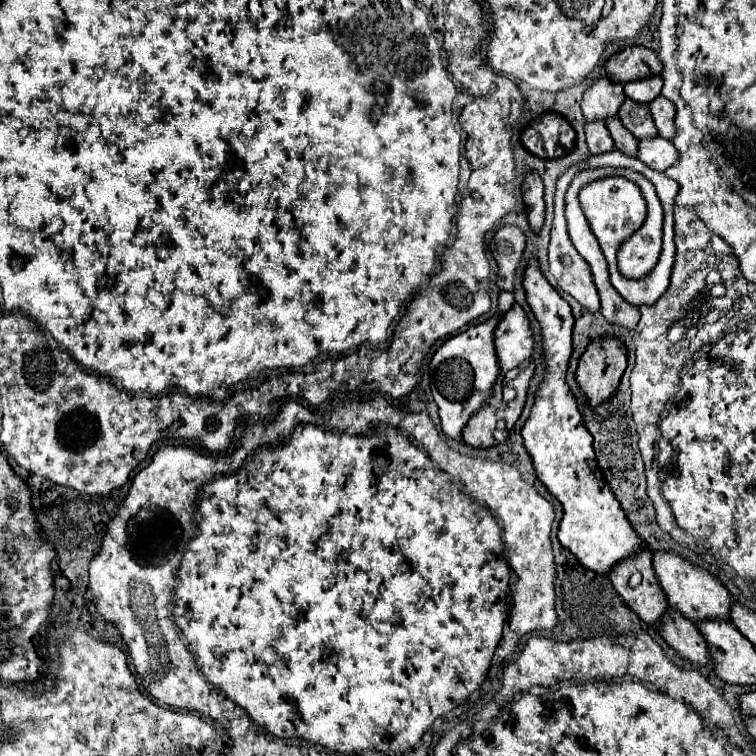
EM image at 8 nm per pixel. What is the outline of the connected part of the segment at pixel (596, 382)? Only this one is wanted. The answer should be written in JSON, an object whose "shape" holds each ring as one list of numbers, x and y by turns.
{"shape":[[616,338,594,340,578,362,576,382,588,400,588,408,610,400,626,370,626,348]]}

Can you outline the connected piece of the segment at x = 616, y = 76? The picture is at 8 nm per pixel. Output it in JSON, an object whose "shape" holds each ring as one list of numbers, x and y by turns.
{"shape":[[642,46,626,48,614,54,606,62,608,78,620,84,628,84,634,80,650,78,650,76,660,76,660,72,662,72,662,62,658,60,656,52]]}

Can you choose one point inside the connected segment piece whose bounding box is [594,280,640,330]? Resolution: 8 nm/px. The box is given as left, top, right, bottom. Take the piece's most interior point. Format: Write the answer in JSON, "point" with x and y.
{"point":[614,309]}

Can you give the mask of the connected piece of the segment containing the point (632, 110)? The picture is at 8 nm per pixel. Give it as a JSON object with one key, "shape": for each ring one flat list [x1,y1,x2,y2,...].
{"shape":[[626,98,620,112,618,112,618,118,624,124,624,128,630,130,638,140,658,136,658,130,654,126,652,116,650,116,648,104,636,104]]}

